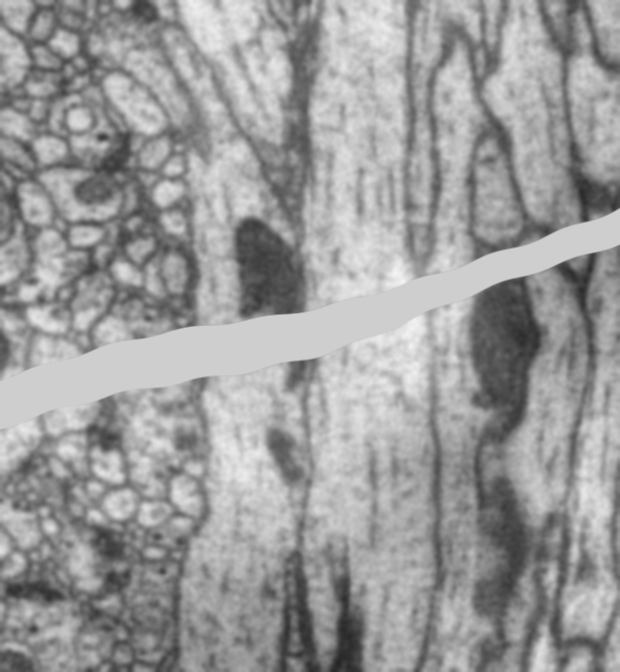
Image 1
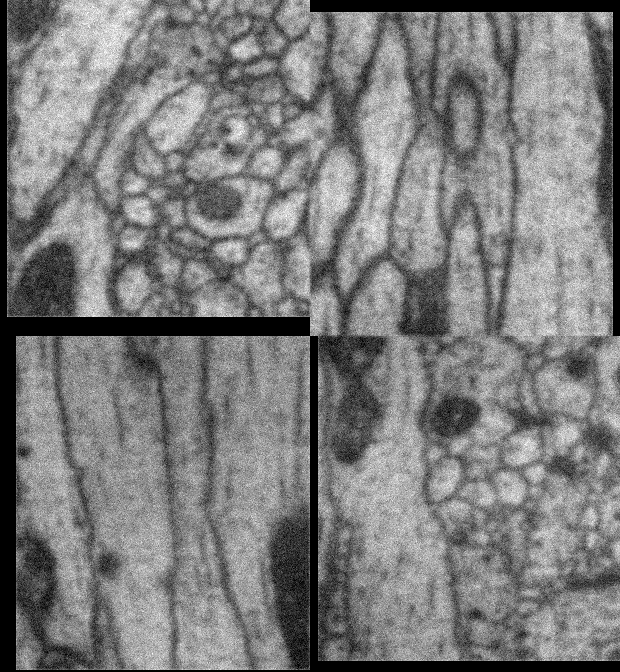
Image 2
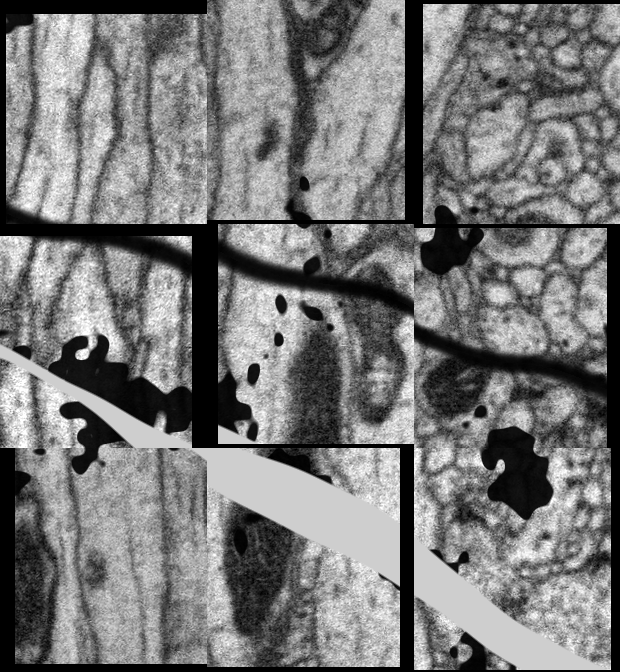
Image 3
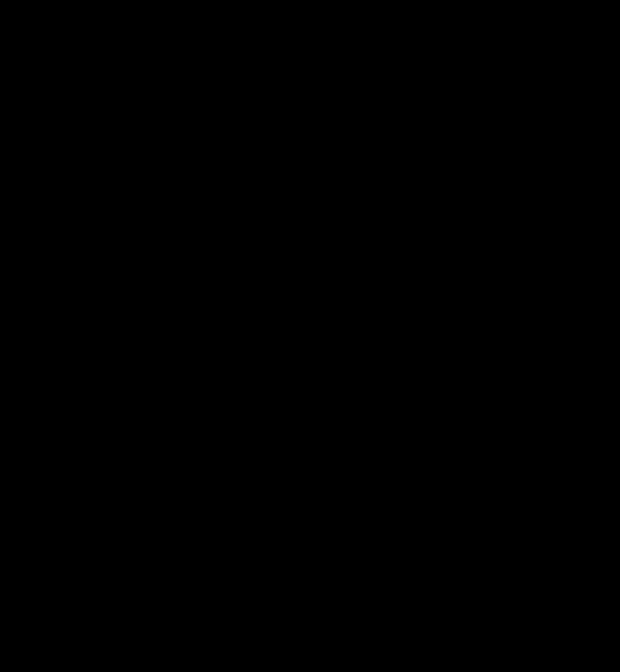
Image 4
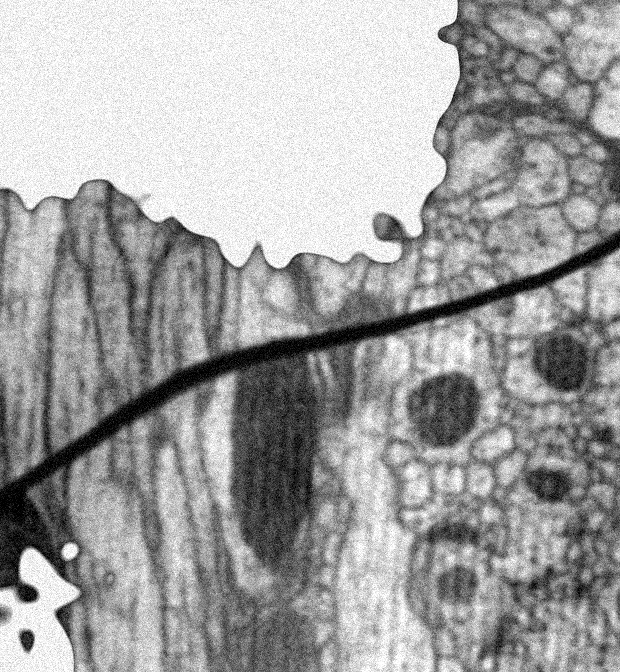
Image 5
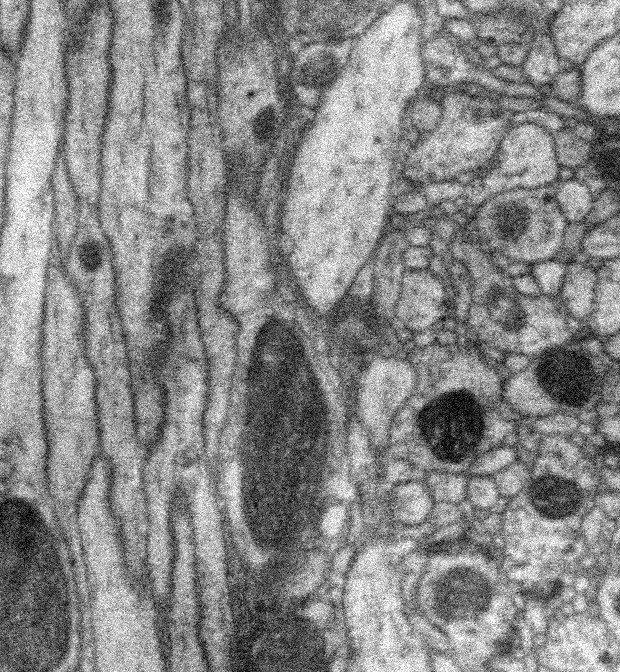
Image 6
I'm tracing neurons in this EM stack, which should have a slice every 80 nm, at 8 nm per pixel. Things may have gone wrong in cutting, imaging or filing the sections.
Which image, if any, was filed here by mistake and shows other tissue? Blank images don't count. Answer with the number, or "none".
none

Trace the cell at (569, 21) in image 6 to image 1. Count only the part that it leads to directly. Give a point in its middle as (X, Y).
(14, 9)

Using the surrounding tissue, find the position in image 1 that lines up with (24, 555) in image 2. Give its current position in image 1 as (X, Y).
(616, 598)

